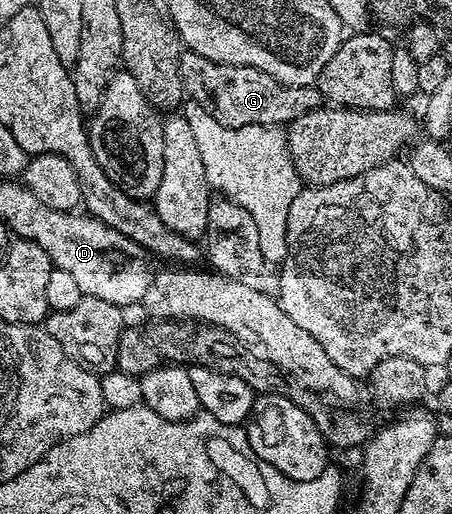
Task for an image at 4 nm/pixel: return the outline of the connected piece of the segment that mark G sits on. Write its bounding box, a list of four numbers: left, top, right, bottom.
[181,52,323,128]

